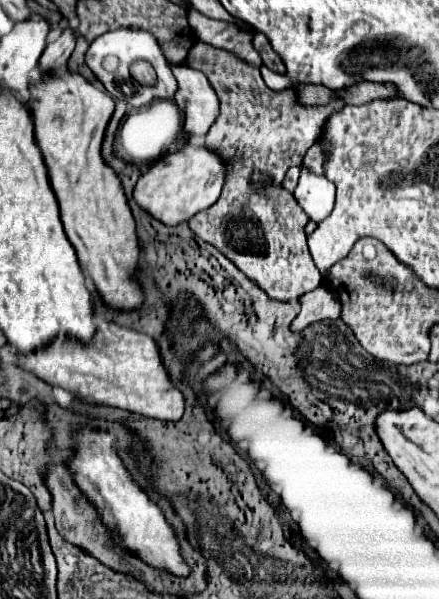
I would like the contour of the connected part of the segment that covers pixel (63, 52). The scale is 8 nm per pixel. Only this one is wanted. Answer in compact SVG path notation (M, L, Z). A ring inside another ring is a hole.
M67 29L55 43L51 43L43 49L43 55L39 59L39 69L41 71L61 71L61 69L65 69L73 49L75 49L75 35L73 35L71 29Z

